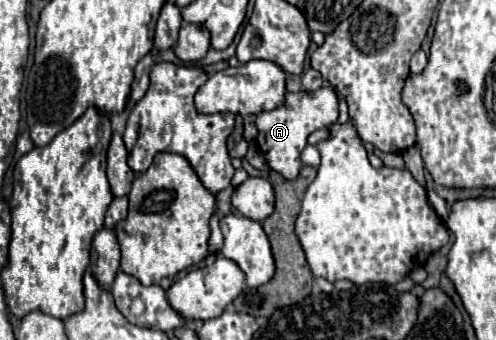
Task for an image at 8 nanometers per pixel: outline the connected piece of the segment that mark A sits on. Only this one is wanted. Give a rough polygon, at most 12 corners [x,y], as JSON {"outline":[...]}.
{"outline":[[334,88],[288,92],[258,114],[256,144],[294,180],[308,136],[338,118]]}

